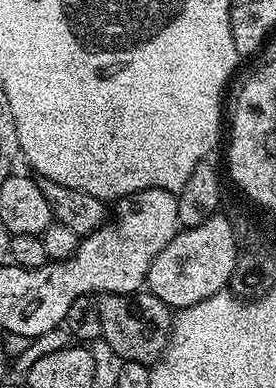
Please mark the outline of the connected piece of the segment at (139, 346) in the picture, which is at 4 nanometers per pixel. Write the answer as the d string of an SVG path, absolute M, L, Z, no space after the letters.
M146 289L136 291L132 295L99 294L97 300L100 309L101 342L107 343L119 355L119 360L153 365L161 359L162 354L166 351L166 346L170 344L170 331L174 328L171 308L166 307L164 301L160 301Z

